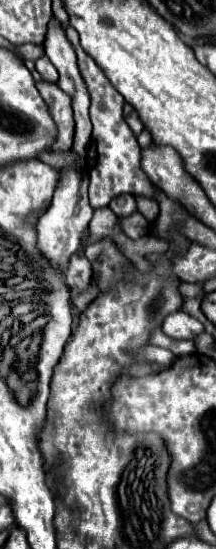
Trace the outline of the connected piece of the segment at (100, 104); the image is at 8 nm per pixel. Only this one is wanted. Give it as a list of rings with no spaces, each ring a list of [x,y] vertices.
[[[77,49],[77,65],[91,97],[89,119],[93,123],[93,135],[91,135],[91,147],[87,153],[91,207],[95,209],[107,207],[109,201],[121,193],[135,193],[135,195],[145,195],[153,199],[155,197],[153,183],[141,171],[141,147],[137,143],[135,133],[129,129],[129,125],[123,119],[123,105],[125,105],[123,95],[113,87],[113,83],[103,73],[103,69],[83,49]]]

